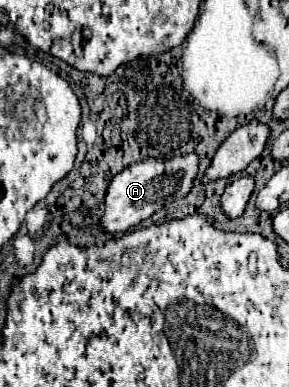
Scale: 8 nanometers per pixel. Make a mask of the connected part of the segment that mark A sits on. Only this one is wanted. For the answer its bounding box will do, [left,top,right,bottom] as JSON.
[99,155,197,233]

